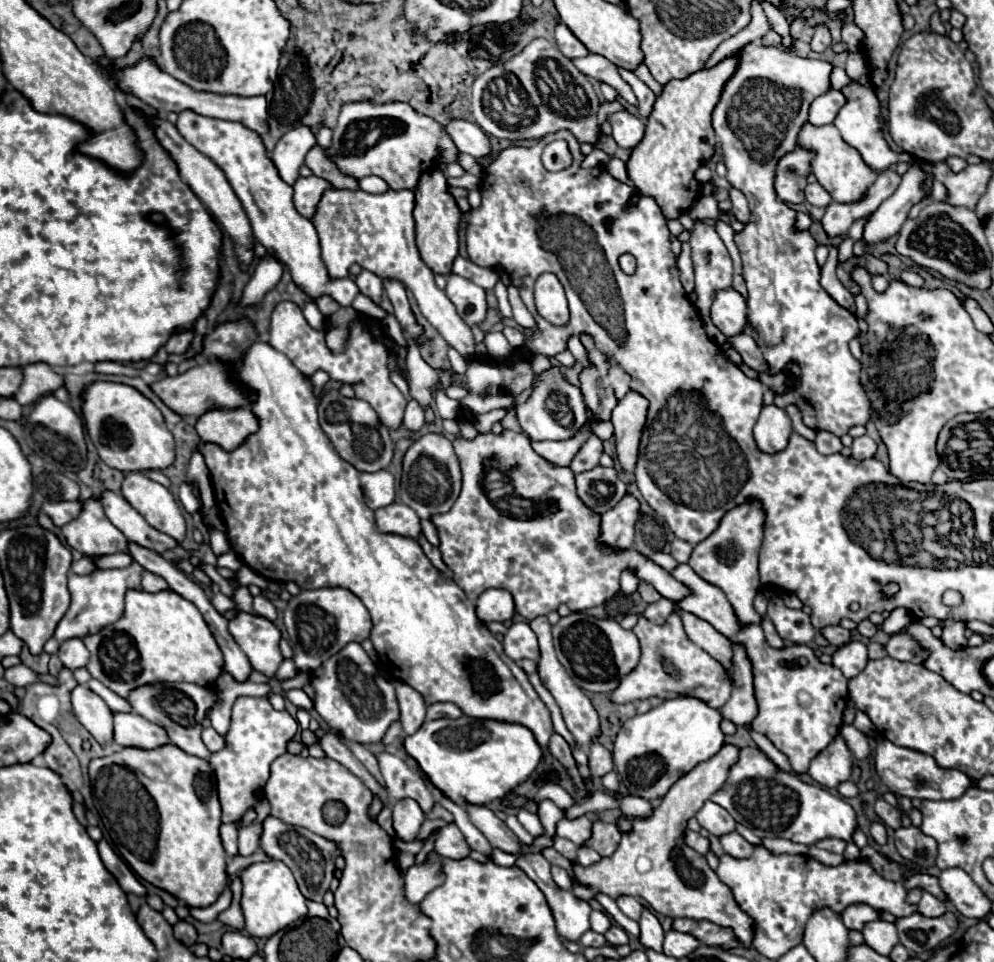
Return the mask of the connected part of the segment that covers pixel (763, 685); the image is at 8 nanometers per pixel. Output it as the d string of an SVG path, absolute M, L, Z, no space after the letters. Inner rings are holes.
M680 564L672 574L676 580L682 580L682 584L690 584L694 592L694 596L686 596L686 600L682 600L682 610L712 624L732 644L744 646L752 664L754 696L758 702L758 714L750 726L754 732L764 734L780 752L784 752L796 772L804 774L816 752L824 750L830 740L840 734L842 712L848 702L848 680L836 666L822 664L806 644L794 644L782 650L772 648L766 642L760 624L742 624L736 618L736 612L726 594L718 586L702 580L688 564ZM800 656L808 658L806 672L792 672L792 668L782 666L784 660L794 660Z

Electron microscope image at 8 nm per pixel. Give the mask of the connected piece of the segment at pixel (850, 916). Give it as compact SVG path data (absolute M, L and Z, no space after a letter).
M852 904L842 912L842 920L848 930L862 930L868 922L878 920L878 912L866 904Z

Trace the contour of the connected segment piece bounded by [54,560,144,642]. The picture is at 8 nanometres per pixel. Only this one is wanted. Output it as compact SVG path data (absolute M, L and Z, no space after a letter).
M134 560L126 568L98 570L88 575L69 573L68 590L70 590L72 602L70 602L70 608L66 610L64 618L58 622L54 638L60 642L70 640L70 638L84 638L84 636L96 634L102 628L114 624L122 616L126 590L130 590L130 588L142 590L142 584L140 584L142 572L144 572L144 568Z

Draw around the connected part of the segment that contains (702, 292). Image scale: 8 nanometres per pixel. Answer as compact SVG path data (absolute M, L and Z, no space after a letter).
M696 222L694 230L690 232L690 248L692 248L692 262L694 262L694 272L696 272L696 296L698 296L696 308L698 308L700 316L704 318L710 314L710 306L714 302L716 292L732 288L734 266L732 266L732 260L730 260L726 246L720 240L714 226L708 226L704 222Z

